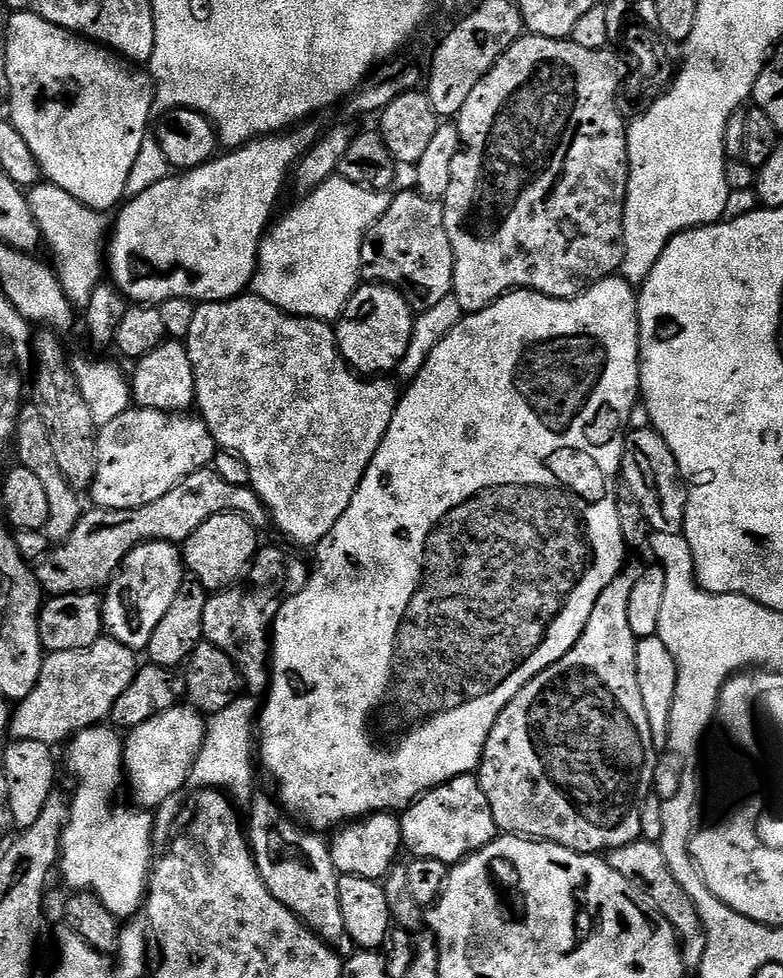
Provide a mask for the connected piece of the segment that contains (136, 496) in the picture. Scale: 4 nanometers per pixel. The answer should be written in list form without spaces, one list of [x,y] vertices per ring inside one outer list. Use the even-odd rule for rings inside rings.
[[[133,406],[99,429],[96,449],[100,465],[90,489],[91,503],[97,508],[130,510],[158,502],[182,478],[209,467],[218,445],[199,415],[169,414]]]

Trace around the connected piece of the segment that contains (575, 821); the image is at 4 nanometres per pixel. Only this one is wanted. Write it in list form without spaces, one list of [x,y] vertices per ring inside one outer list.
[[[621,570],[598,594],[598,602],[594,602],[594,610],[590,610],[590,618],[584,627],[584,633],[578,642],[554,666],[542,670],[535,676],[498,714],[498,722],[490,730],[486,738],[484,756],[480,759],[478,779],[486,794],[486,802],[490,802],[490,810],[494,814],[494,822],[501,833],[523,836],[533,840],[543,840],[549,844],[566,846],[575,852],[585,854],[607,854],[613,848],[626,846],[630,842],[641,839],[642,810],[648,797],[653,795],[652,783],[656,780],[656,748],[658,742],[650,730],[650,718],[646,718],[646,706],[642,706],[642,690],[638,690],[638,670],[636,669],[636,641],[634,630],[630,630],[630,621],[626,615],[626,602],[630,602],[630,590],[634,588],[636,576]]]

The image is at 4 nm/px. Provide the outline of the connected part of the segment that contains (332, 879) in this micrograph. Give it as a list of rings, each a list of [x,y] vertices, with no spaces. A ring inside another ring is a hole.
[[[257,791],[250,805],[252,814],[246,818],[246,835],[252,856],[256,859],[258,874],[262,874],[266,890],[270,890],[282,906],[289,908],[341,957],[347,958],[357,951],[357,947],[346,930],[346,921],[342,919],[342,902],[338,902],[341,875],[334,866],[329,841],[301,826],[273,797],[272,800],[266,793]]]

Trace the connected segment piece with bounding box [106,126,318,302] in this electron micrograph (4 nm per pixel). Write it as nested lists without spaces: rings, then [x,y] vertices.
[[[308,126],[258,136],[241,148],[217,155],[215,160],[200,168],[170,174],[162,182],[150,186],[150,190],[131,197],[119,209],[120,217],[114,220],[106,244],[106,268],[111,283],[132,302],[159,302],[170,298],[211,302],[232,300],[241,295],[252,283],[260,241],[273,223],[272,211],[280,200],[280,191],[284,183],[289,183],[290,173],[300,163],[301,157],[318,139],[318,132],[304,127]]]

